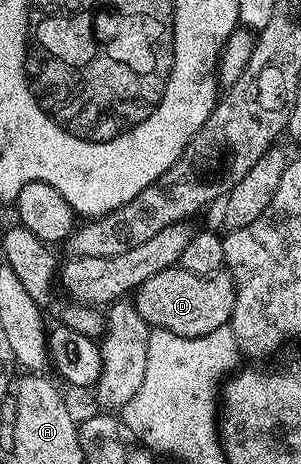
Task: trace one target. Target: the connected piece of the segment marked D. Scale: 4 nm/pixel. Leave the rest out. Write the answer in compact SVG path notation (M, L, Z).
M175 265L148 278L136 291L135 305L139 316L143 316L150 328L175 332L175 336L198 338L229 324L235 308L236 291L228 269L203 275L187 272Z

